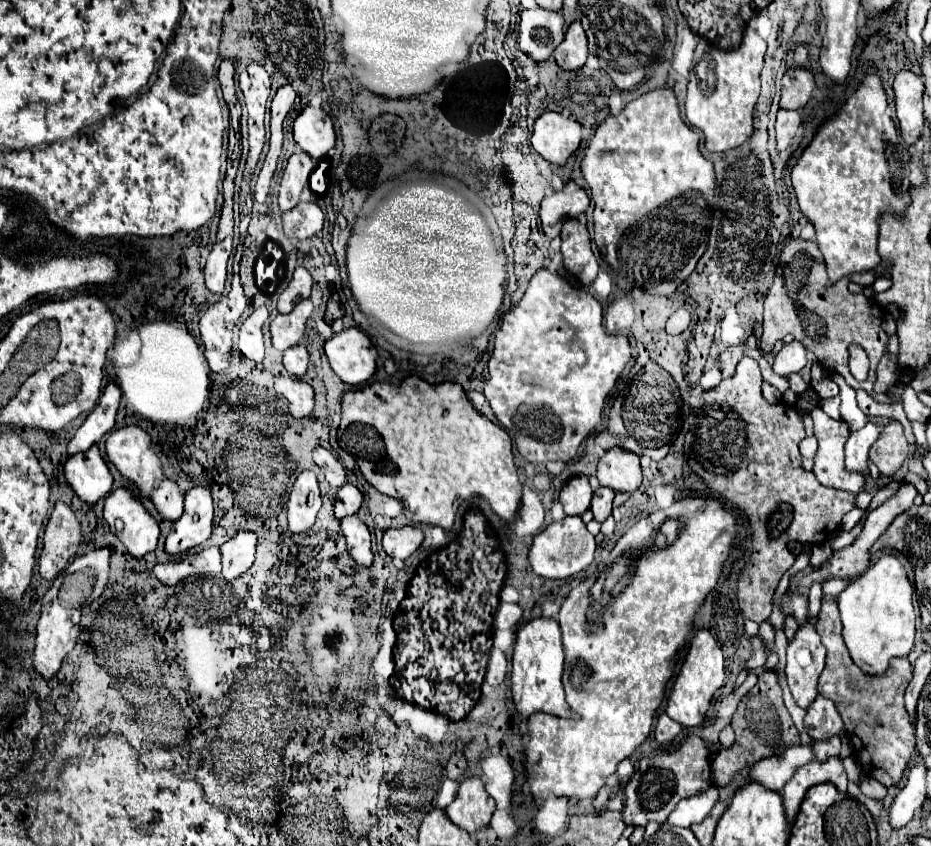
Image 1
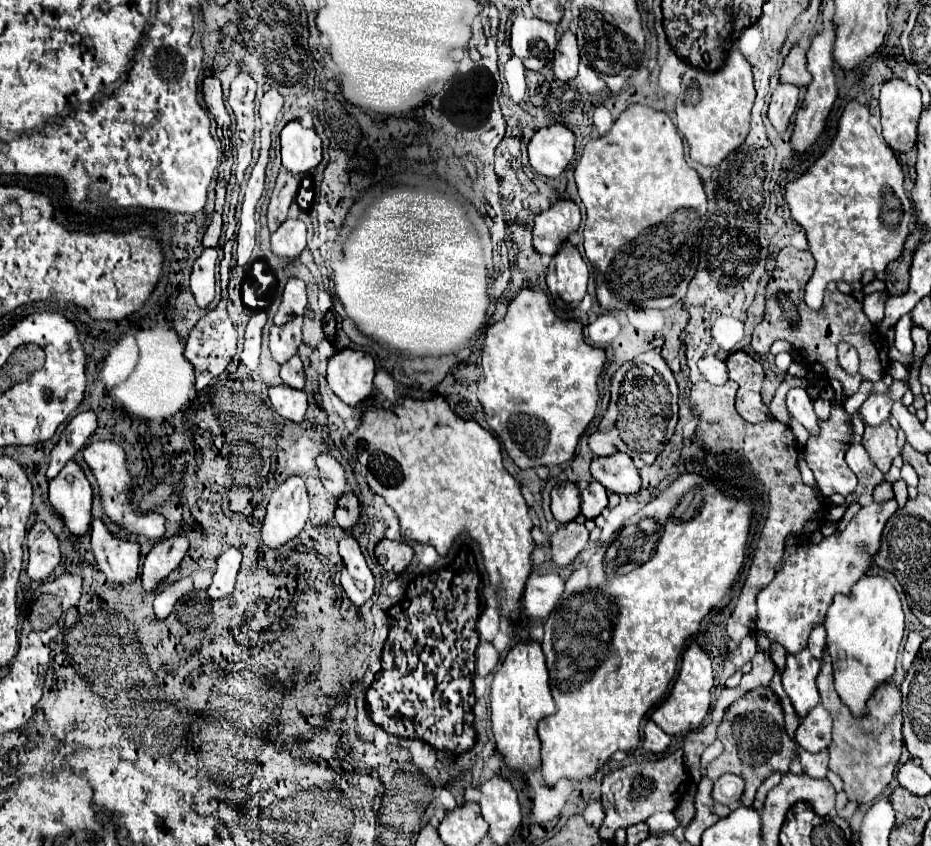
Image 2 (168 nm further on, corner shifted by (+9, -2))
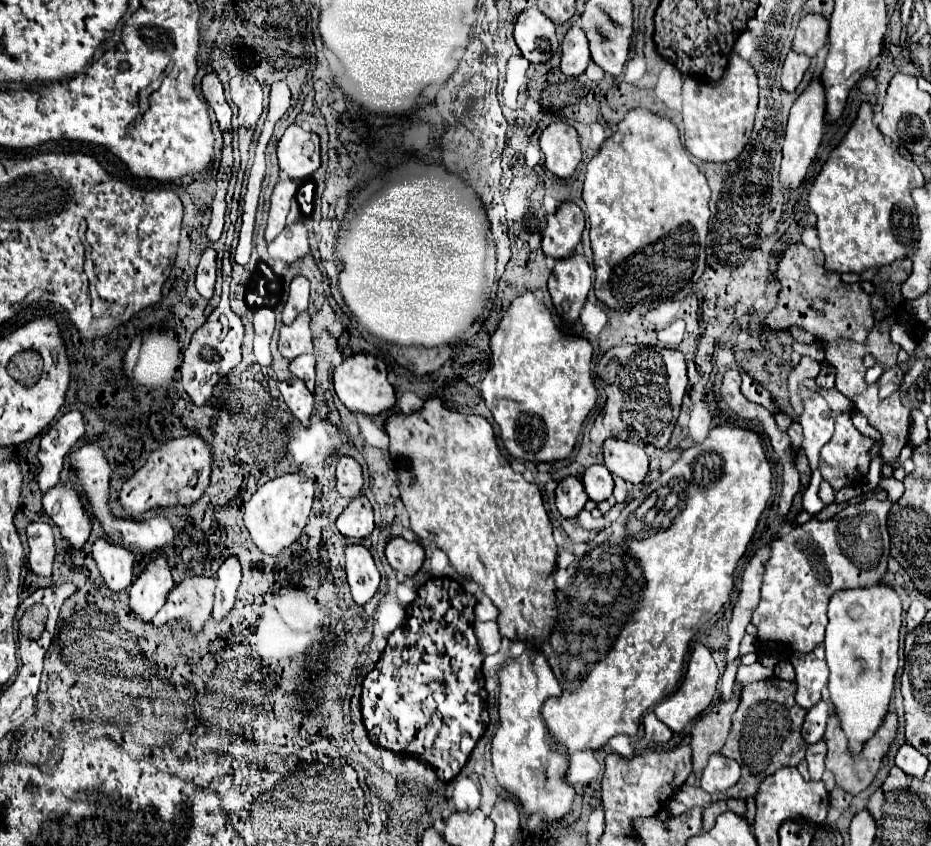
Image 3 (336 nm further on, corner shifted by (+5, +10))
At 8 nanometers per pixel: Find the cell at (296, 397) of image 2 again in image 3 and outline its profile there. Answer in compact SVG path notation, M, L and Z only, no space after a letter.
M290 378L290 380L284 380L280 384L280 392L282 392L284 402L292 410L292 414L304 426L308 426L308 418L310 418L310 412L312 412L312 406L314 406L314 396L306 388L306 384L302 380L298 380L298 378Z

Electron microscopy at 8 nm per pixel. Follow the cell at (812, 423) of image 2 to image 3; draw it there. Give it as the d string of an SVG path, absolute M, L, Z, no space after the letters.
M800 384L798 394L804 404L804 412L800 416L800 424L804 428L802 448L810 460L810 468L814 470L818 466L820 448L834 434L834 414L830 412L826 400L818 392L814 392L812 388Z

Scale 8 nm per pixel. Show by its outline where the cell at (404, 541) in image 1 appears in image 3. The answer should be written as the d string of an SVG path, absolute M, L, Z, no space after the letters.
M396 536L386 544L386 558L394 570L402 572L404 576L414 576L424 562L424 548L420 542L410 542Z

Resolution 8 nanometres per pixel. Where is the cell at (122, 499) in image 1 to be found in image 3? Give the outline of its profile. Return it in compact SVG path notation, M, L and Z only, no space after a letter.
M96 538L92 546L92 556L106 580L108 588L120 592L132 584L134 578L134 552L128 548L118 548L108 538Z

